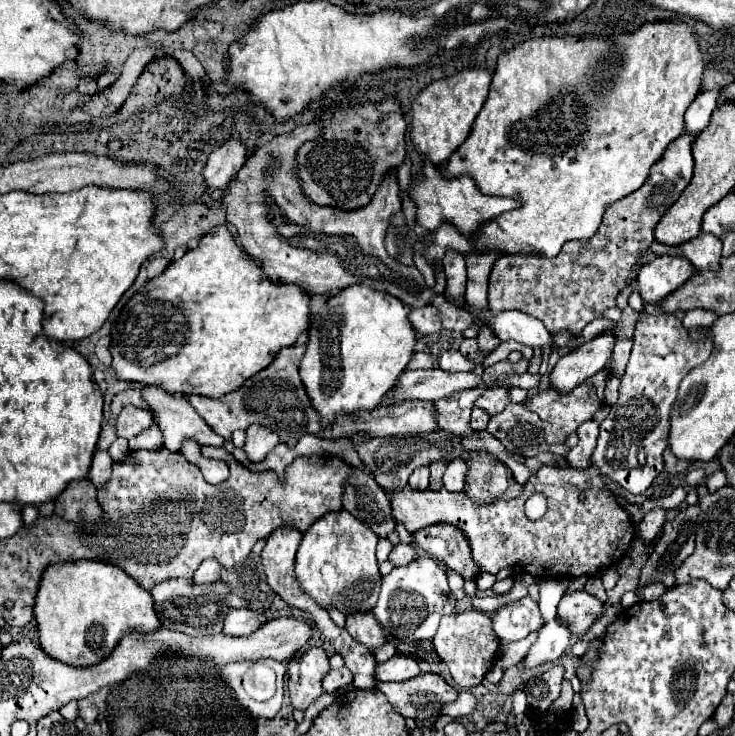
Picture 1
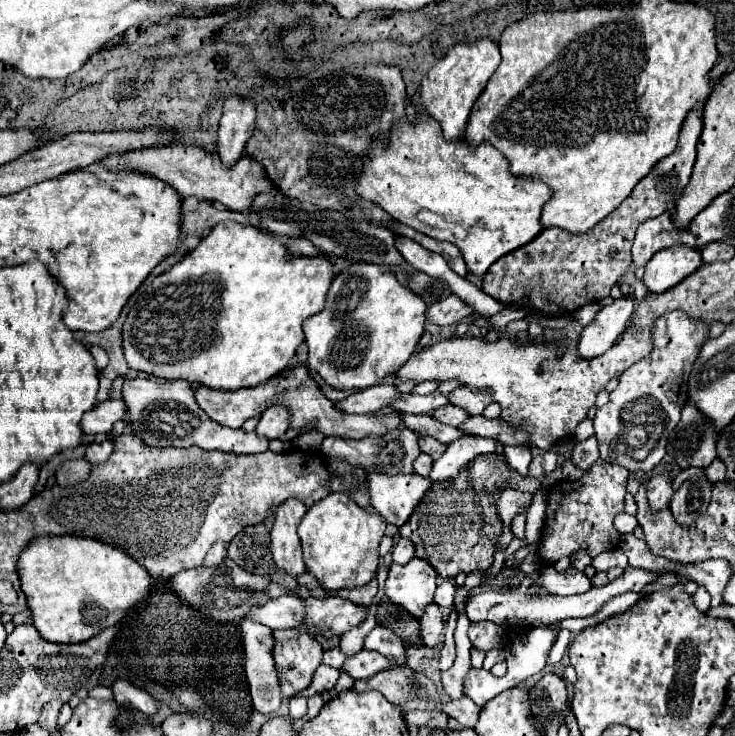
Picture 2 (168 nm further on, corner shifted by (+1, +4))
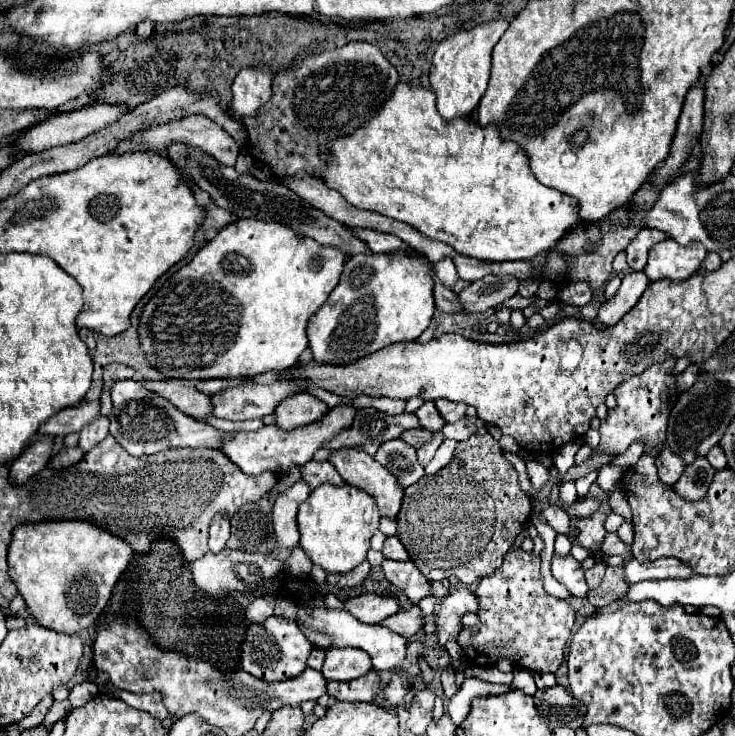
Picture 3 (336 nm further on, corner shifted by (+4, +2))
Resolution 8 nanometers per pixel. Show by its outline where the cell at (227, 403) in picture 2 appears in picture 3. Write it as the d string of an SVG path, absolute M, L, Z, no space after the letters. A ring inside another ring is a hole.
M142 381L142 385L146 385L148 391L156 391L158 395L162 395L164 399L168 399L174 407L178 407L180 411L194 415L198 419L202 417L210 417L212 415L212 405L210 405L210 397L196 391L192 385L184 385L180 381Z

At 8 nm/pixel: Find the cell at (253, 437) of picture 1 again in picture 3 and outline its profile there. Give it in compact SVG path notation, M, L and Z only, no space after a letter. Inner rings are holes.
M296 393L286 397L276 407L276 425L284 431L292 431L296 427L302 427L306 423L312 423L320 419L320 415L328 413L328 405L308 393Z

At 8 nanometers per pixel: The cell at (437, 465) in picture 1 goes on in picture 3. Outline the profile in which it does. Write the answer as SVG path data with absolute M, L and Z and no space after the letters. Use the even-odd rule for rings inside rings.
M410 429L410 431L404 431L402 433L402 439L406 441L406 443L410 443L412 447L422 447L426 441L430 441L432 439L432 433L430 431L426 431L426 429Z

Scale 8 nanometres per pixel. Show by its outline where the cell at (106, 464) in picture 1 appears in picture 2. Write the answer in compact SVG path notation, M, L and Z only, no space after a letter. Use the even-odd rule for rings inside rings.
M105 439L103 443L93 443L87 447L85 451L85 459L91 463L91 465L103 465L105 461L109 461L113 453L113 441Z

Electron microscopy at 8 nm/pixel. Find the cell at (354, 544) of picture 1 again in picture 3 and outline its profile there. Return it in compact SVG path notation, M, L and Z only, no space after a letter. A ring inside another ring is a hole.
M324 483L322 487L316 487L298 509L300 547L312 559L312 563L324 567L326 573L346 573L346 571L352 571L354 567L358 567L366 559L366 551L370 549L370 537L378 529L378 521L380 521L378 507L374 503L374 497L370 497L366 491L362 491L354 485Z

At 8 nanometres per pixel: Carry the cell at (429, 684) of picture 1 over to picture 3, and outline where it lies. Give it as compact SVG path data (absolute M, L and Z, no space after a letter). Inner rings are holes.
M368 671L366 675L352 679L350 683L328 681L326 683L328 695L338 701L374 701L374 697L382 691L380 677L376 671Z

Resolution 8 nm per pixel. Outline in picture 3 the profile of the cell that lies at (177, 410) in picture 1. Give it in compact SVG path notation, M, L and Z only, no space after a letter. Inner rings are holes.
M118 381L112 387L112 411L108 415L110 419L110 435L130 453L130 455L152 455L162 449L170 447L212 447L218 449L222 445L222 439L228 435L224 431L218 431L210 425L204 425L200 421L190 419L186 413L172 407L166 399L160 395L146 391L140 381Z

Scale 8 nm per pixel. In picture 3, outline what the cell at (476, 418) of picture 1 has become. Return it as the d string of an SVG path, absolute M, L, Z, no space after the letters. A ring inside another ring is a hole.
M424 401L424 405L414 411L414 415L418 417L418 421L424 429L442 431L442 427L444 427L444 419L438 415L438 409L434 407L432 401Z

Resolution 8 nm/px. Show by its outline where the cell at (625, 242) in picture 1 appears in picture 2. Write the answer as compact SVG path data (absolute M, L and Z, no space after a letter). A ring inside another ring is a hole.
M695 107L695 109L691 109L691 113L687 115L687 119L683 121L677 149L669 157L661 159L655 165L655 169L645 179L641 179L639 185L635 185L633 193L617 209L613 209L605 219L601 219L585 235L571 235L571 233L567 233L563 229L557 229L557 227L543 229L537 235L537 239L533 239L525 247L517 249L517 253L507 253L505 257L497 259L493 267L489 267L489 271L483 277L483 291L489 293L491 297L495 297L497 301L501 301L503 305L509 305L509 307L521 307L521 309L539 311L539 313L545 313L549 309L549 317L571 315L575 309L579 311L583 305L597 303L597 301L609 297L611 287L633 265L633 259L631 259L631 243L633 243L637 225L643 223L643 221L647 221L647 219L651 219L651 217L657 217L657 215L665 213L669 201L679 199L679 195L683 193L685 185L689 183L691 169L693 169L693 163L695 163L695 147L697 147L697 139L701 135L701 129L703 129L703 115L701 115L701 109ZM525 255L531 255L533 257L531 263L525 261Z

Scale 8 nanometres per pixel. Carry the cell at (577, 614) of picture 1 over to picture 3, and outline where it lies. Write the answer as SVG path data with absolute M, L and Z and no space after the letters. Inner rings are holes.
M568 553L568 555L552 555L552 575L566 585L576 597L586 597L588 585L584 579L584 571L580 569L580 563Z

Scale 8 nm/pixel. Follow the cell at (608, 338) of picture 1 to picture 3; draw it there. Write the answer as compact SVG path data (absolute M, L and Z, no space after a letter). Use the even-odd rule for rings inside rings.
M632 271L622 279L622 285L618 287L616 295L612 299L606 299L598 311L596 321L604 327L618 323L642 297L644 289L648 287L648 279L644 271Z

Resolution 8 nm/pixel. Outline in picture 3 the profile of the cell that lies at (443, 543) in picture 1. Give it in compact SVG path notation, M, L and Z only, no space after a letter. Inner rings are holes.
M488 433L484 437L472 435L458 443L458 451L450 465L436 475L424 475L404 491L398 513L398 539L410 553L410 561L414 561L430 581L442 581L454 575L462 583L472 585L474 581L492 575L502 565L506 551L514 545L522 527L530 519L530 513L532 501L520 489L516 469L504 459L500 445Z

